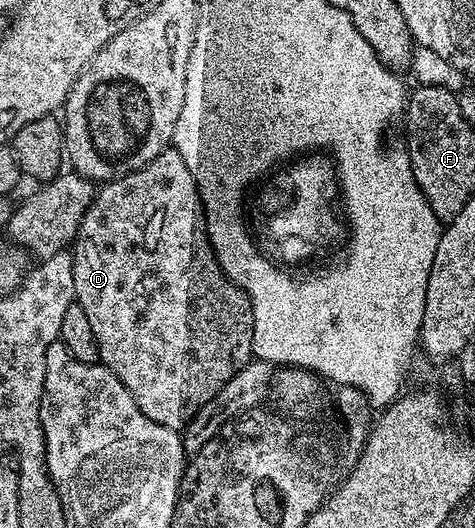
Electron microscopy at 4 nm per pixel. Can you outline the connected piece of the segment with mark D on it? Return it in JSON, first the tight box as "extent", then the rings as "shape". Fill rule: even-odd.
{"extent":[73,148,253,431],"shape":[[[175,148],[164,149],[158,157],[151,159],[142,169],[131,171],[113,181],[104,182],[96,190],[91,207],[86,211],[83,223],[77,232],[75,252],[73,253],[75,271],[75,304],[83,307],[83,312],[91,322],[95,343],[99,343],[100,364],[110,369],[114,375],[131,391],[139,411],[163,427],[181,431],[189,420],[196,415],[253,357],[253,308],[251,299],[230,277],[225,274],[205,230],[205,208],[183,155]]]}

